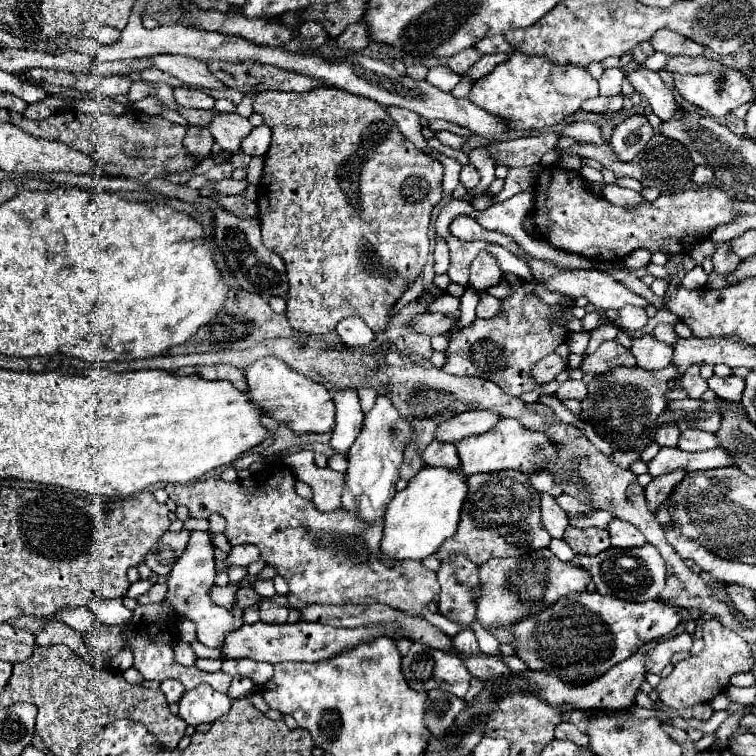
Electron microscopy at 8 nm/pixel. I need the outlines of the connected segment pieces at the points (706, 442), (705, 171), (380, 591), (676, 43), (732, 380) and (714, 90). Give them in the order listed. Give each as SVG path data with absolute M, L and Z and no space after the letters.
M686 430L680 434L678 440L678 448L686 450L686 452L696 452L696 450L712 450L718 446L718 442L714 440L714 434L702 432L702 430Z
M696 166L694 176L692 176L692 180L694 180L696 186L704 186L704 184L708 184L712 178L714 178L714 172L712 172L710 168L706 168L706 166Z
M266 462L258 472L254 472L248 480L236 480L236 482L222 482L220 478L206 478L202 482L190 482L190 484L166 484L164 488L170 496L172 502L176 502L178 506L186 506L190 510L190 517L208 519L211 514L222 514L226 518L226 538L232 546L238 546L238 544L254 544L260 548L260 554L262 554L262 560L268 562L270 566L276 568L276 572L288 582L288 602L290 602L290 608L304 608L304 606L310 606L310 604L374 604L374 602L384 602L396 610L422 610L426 608L426 604L438 594L440 590L440 584L436 580L436 574L426 570L420 562L412 562L412 560L406 560L402 562L402 566L396 566L396 568L388 568L382 564L380 560L380 540L382 540L382 520L374 522L374 524L362 524L358 518L350 516L348 512L344 510L332 510L332 512L318 512L314 502L312 500L304 500L304 498L298 498L296 490L294 490L294 474L290 468L286 468L284 462Z
M658 30L652 38L650 44L654 46L656 52L664 54L682 54L682 56L700 56L704 52L704 46L686 40L684 36L672 32L672 30Z
M712 376L708 380L708 386L710 390L716 392L718 398L722 400L728 400L728 402L740 402L742 400L742 392L744 392L744 378L740 376L728 376L728 378L720 378L720 376Z
M724 68L724 72L706 72L706 74L672 74L674 76L674 86L680 92L680 96L684 100L688 100L690 104L702 108L704 112L708 112L710 116L726 116L728 112L732 112L734 108L738 108L744 102L752 102L754 100L754 90L750 88L750 82L746 80L746 76L736 70L736 68Z

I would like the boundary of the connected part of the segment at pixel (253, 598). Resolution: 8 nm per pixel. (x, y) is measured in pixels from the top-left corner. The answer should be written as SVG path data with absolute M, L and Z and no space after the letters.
M242 586L242 588L238 590L238 602L236 602L236 606L248 608L248 606L252 606L252 604L260 604L260 600L262 600L262 596L256 594L254 586Z

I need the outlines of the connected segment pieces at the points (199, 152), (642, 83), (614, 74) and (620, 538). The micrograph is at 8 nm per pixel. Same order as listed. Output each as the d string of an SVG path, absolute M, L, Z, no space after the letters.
M188 126L188 132L184 136L184 148L188 154L192 154L198 162L208 158L212 154L212 144L214 138L210 136L208 128L198 128L198 126Z
M636 70L628 76L628 80L642 96L648 98L654 114L658 118L662 118L664 122L672 120L676 114L682 112L682 108L674 100L672 90L660 80L658 72L654 72L654 70Z
M608 68L602 78L598 80L600 84L600 96L618 96L620 88L624 82L624 74L620 68Z
M612 518L606 530L610 534L612 546L616 548L638 548L646 544L646 538L642 536L642 532L638 532L638 528L634 528L630 522Z

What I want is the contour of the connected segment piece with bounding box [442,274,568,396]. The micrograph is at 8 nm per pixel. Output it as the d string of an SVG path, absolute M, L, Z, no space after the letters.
M504 274L504 278L512 286L510 296L502 300L504 314L492 320L476 318L470 328L452 332L448 336L446 364L442 366L442 370L456 376L480 376L498 384L506 394L520 396L524 392L532 392L538 388L538 384L530 378L530 368L540 358L544 358L544 354L552 354L556 346L566 342L568 330L560 324L548 324L550 314L560 312L558 308L546 306L540 298L526 292L518 276Z

